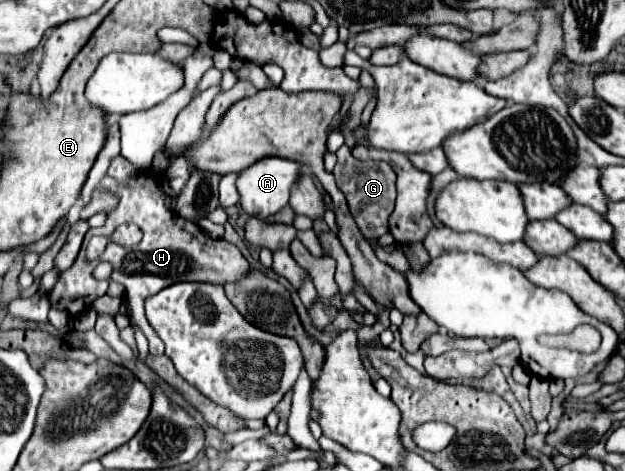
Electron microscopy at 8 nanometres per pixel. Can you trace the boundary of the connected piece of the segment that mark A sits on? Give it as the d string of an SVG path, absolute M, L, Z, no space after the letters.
M270 156L270 158L262 158L256 164L248 166L244 172L238 172L236 178L236 188L240 192L240 206L248 216L254 218L268 218L272 214L276 214L278 210L282 210L288 204L290 198L290 188L296 182L300 174L300 164L286 160L286 158L278 158L278 156Z

